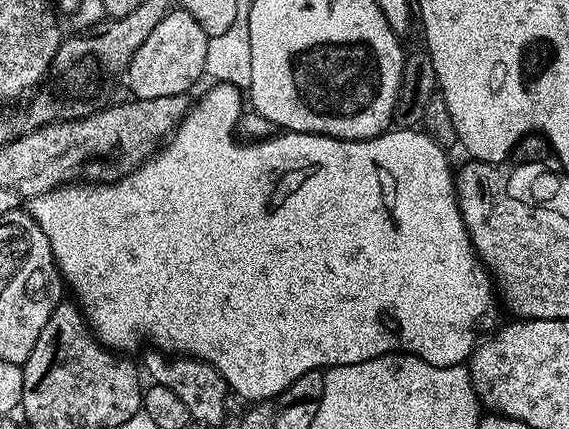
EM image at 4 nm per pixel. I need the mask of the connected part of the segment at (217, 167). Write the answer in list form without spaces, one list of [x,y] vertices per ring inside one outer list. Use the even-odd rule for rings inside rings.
[[[224,83],[210,84],[210,89],[190,104],[189,111],[179,124],[175,132],[160,146],[152,156],[146,158],[136,169],[130,171],[125,177],[120,177],[114,181],[104,183],[70,183],[58,186],[57,189],[49,190],[45,194],[40,194],[28,202],[27,211],[39,223],[43,235],[47,235],[47,243],[51,243],[53,258],[57,264],[57,272],[61,274],[61,280],[74,293],[76,304],[81,306],[81,313],[85,317],[90,329],[93,330],[101,344],[106,345],[114,351],[129,351],[133,349],[141,340],[146,337],[150,341],[150,346],[161,351],[168,351],[173,355],[188,355],[197,357],[200,361],[206,361],[211,367],[215,367],[223,375],[223,379],[229,384],[230,390],[241,397],[246,397],[249,403],[265,403],[270,399],[275,399],[299,375],[307,375],[307,371],[312,369],[326,370],[334,365],[350,365],[351,363],[363,363],[367,359],[382,357],[388,353],[395,353],[400,350],[403,353],[413,353],[416,357],[422,357],[427,363],[435,367],[451,367],[452,365],[465,365],[469,358],[473,356],[473,350],[477,348],[481,329],[481,320],[489,313],[489,308],[493,305],[493,293],[495,297],[495,285],[491,280],[491,273],[478,260],[476,251],[473,249],[472,240],[469,238],[468,229],[464,219],[461,218],[460,203],[457,201],[458,182],[453,182],[453,173],[449,170],[449,157],[446,150],[430,137],[428,133],[420,128],[399,129],[390,128],[377,137],[369,137],[365,141],[340,141],[338,137],[326,137],[324,133],[291,133],[288,131],[278,132],[276,135],[268,136],[264,139],[249,139],[242,143],[235,134],[238,132],[238,121],[243,114],[241,107],[242,90],[235,85]]]

